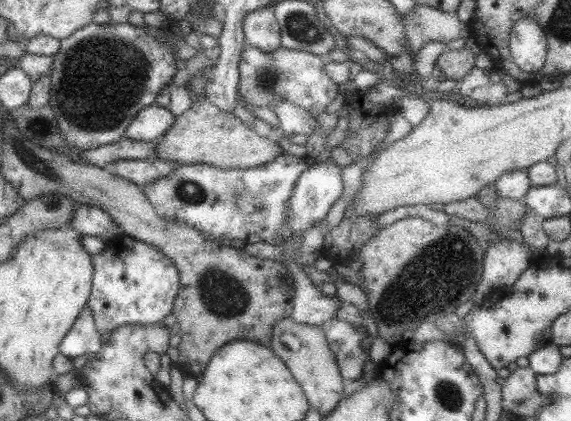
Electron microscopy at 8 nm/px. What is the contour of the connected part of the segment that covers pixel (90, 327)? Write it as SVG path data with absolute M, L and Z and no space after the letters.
M86 306L61 339L58 353L67 358L75 358L89 352L98 353L103 346L99 335L100 333L95 328L91 309Z

